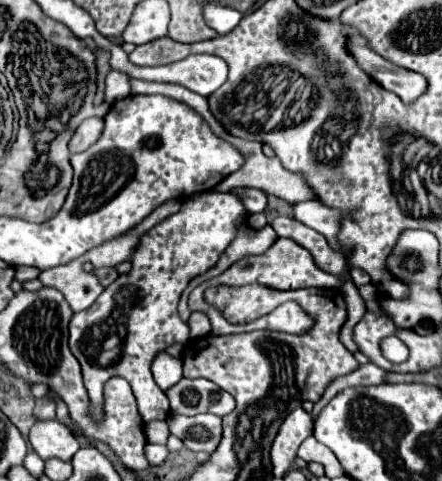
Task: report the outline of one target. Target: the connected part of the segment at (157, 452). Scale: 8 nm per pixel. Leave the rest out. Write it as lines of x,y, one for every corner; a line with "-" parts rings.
145,445
145,457
151,465
159,465
163,463
163,459
167,457
167,447
165,445

